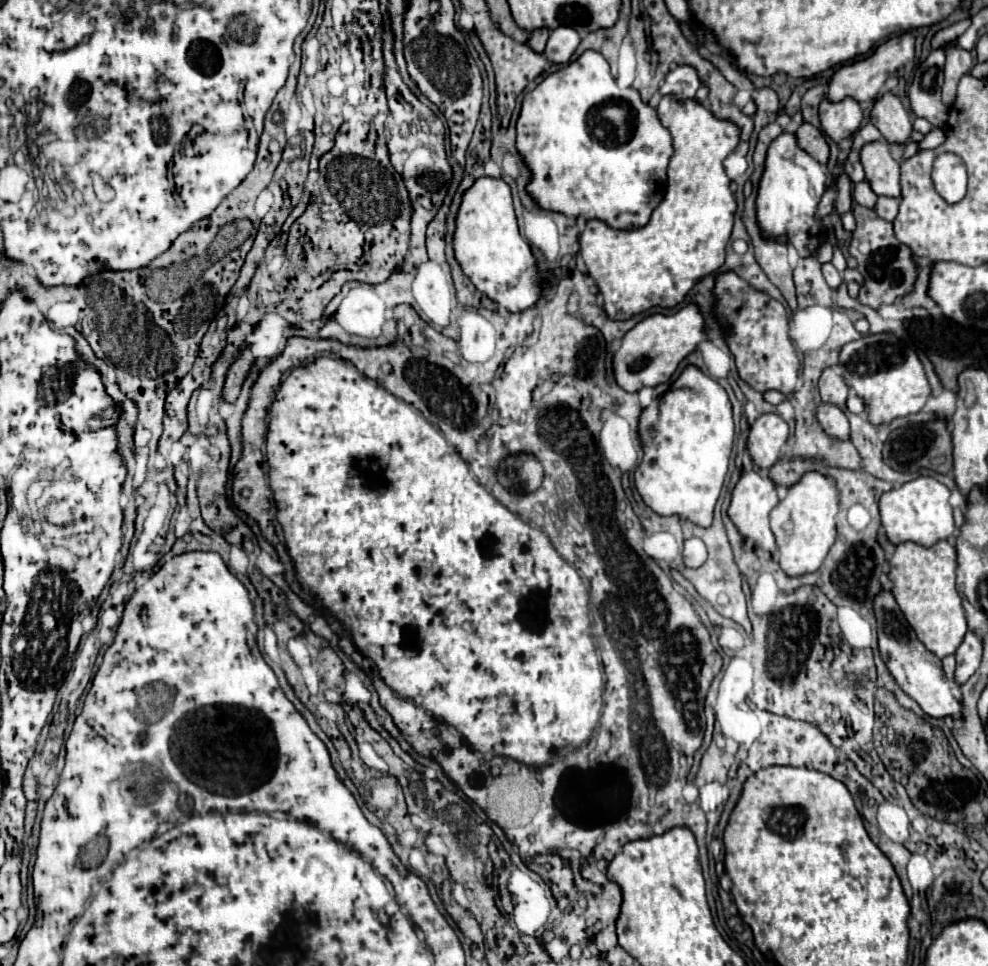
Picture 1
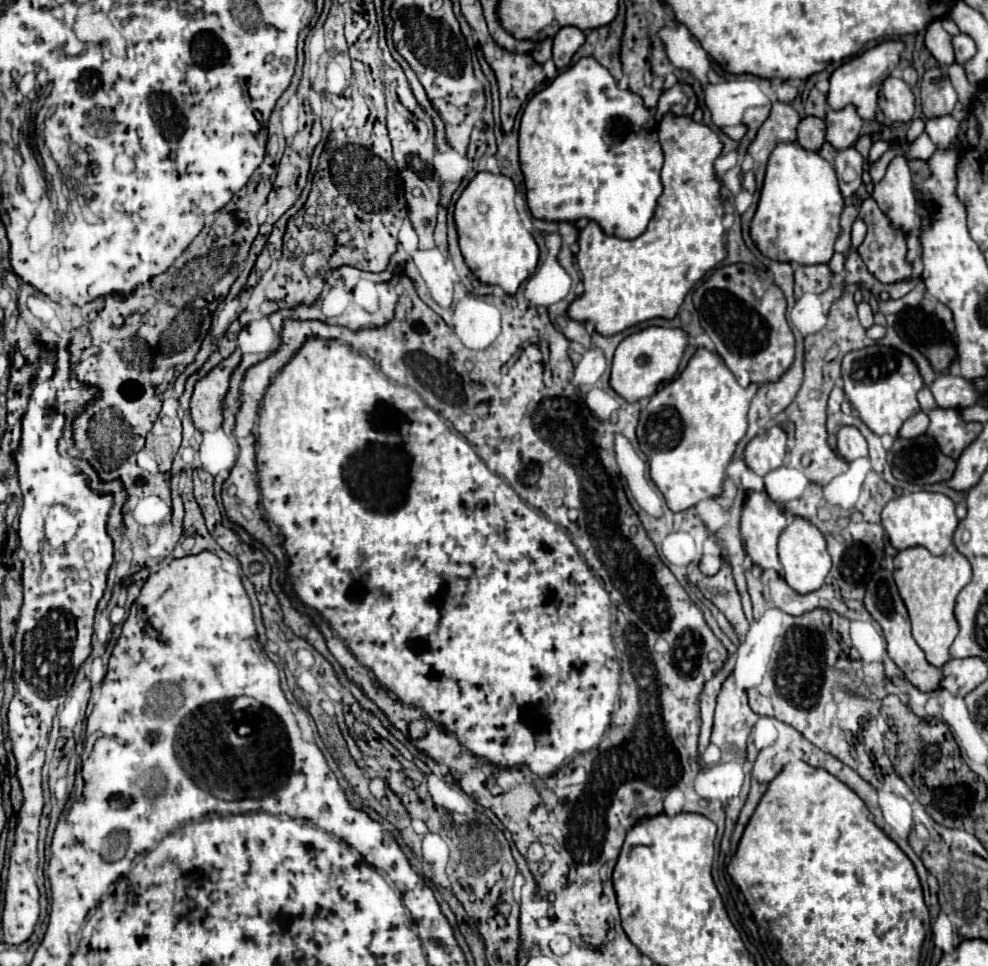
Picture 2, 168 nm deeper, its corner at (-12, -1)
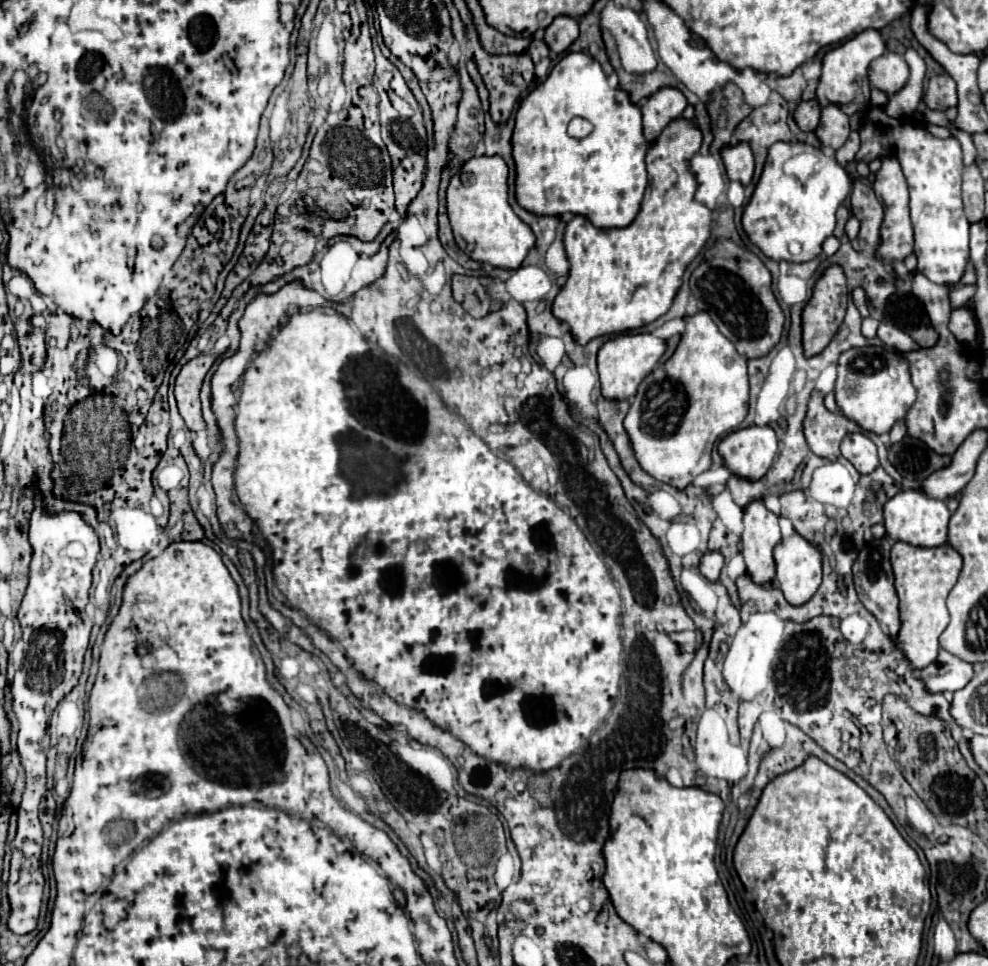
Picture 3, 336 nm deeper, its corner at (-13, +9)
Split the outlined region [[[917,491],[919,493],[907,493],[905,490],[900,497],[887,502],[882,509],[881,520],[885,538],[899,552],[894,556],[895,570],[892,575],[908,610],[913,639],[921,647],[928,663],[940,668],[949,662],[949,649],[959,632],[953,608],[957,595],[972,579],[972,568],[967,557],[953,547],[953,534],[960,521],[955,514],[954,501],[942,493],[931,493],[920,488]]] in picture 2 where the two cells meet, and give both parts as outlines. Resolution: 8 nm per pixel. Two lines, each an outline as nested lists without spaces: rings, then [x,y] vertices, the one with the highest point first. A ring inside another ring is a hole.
[[[920,488],[917,491],[919,493],[907,493],[905,490],[900,497],[884,505],[881,520],[885,538],[898,551],[924,547],[933,555],[943,555],[954,546],[953,534],[960,521],[955,514],[956,504],[942,493],[931,493]]]
[[[911,547],[894,556],[892,575],[899,594],[908,610],[913,639],[933,667],[943,667],[950,660],[949,649],[959,632],[953,608],[957,595],[972,579],[972,568],[967,557],[952,547],[943,555],[933,555],[924,547]]]

